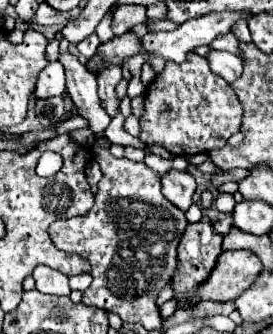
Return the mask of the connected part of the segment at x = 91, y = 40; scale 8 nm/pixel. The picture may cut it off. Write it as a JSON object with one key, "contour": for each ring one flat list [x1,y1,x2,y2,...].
{"contour":[[92,33,90,37,86,37,86,39,82,39,76,47,78,47,78,51,84,55,84,57,92,57,94,53,96,53,96,47,100,45,100,39,96,37,96,33]]}

